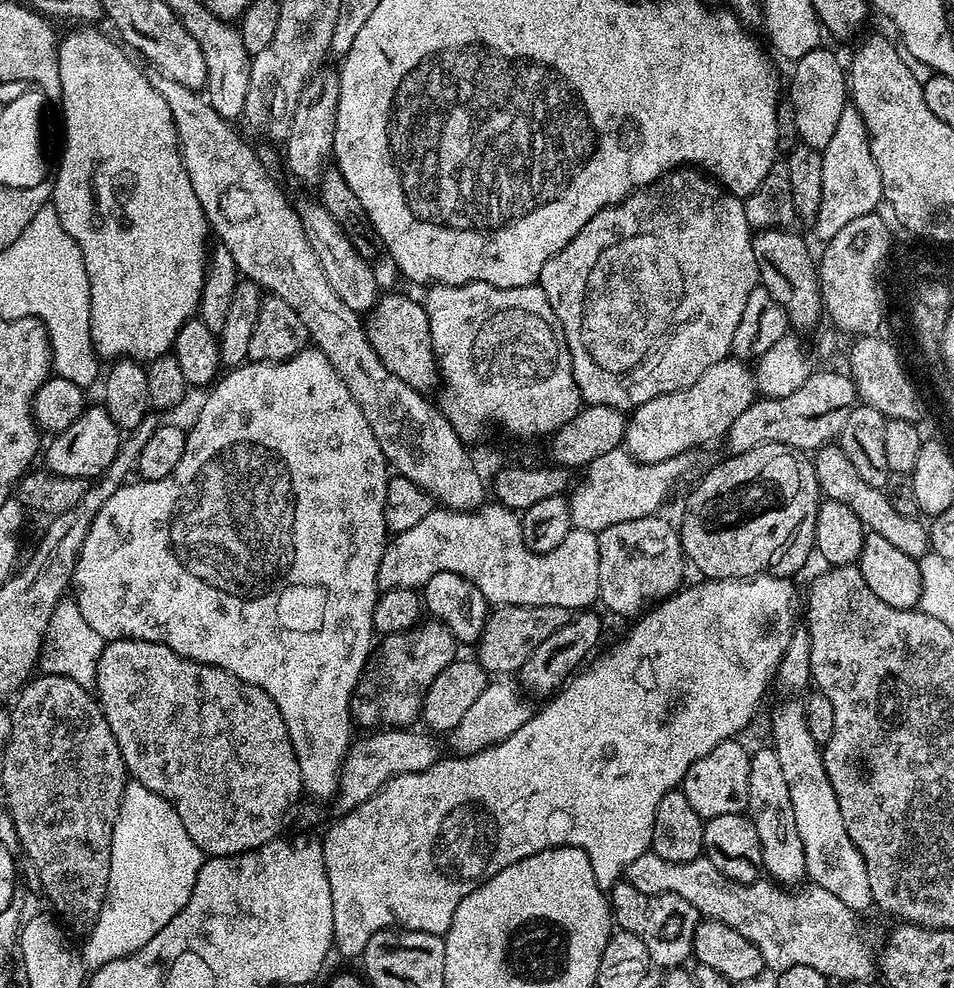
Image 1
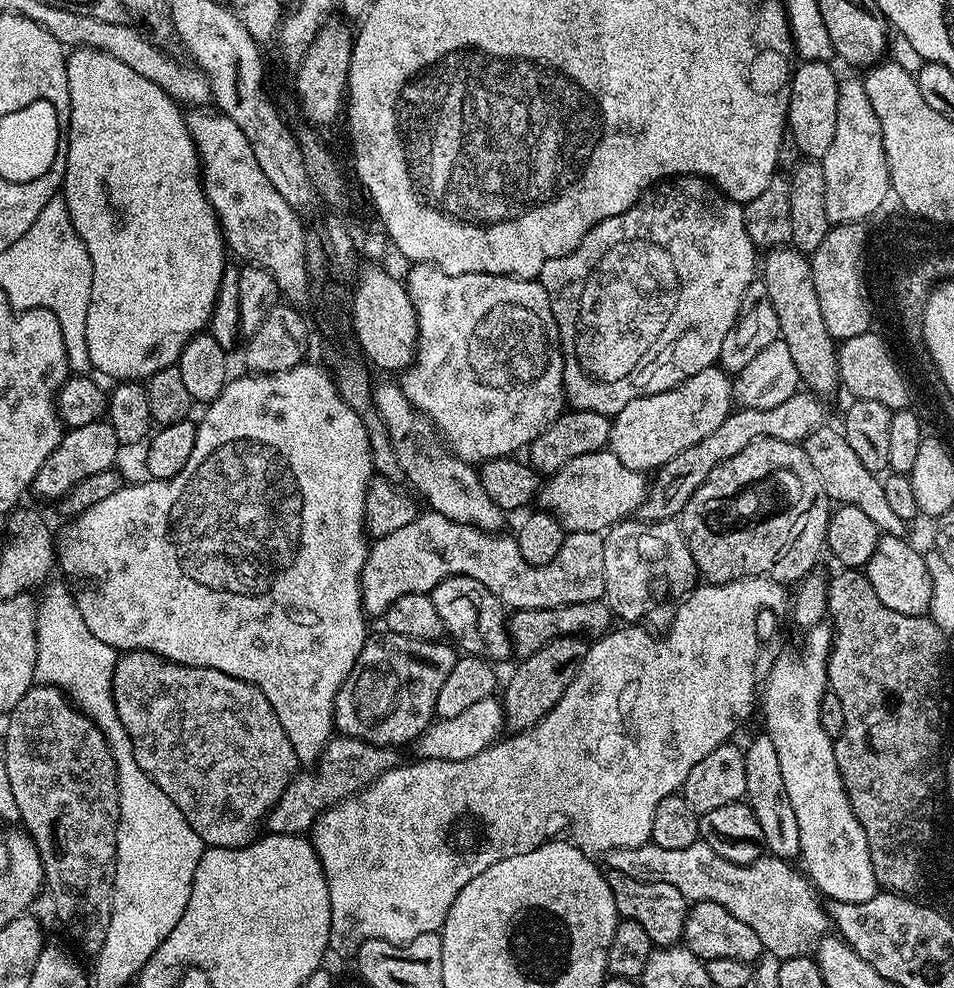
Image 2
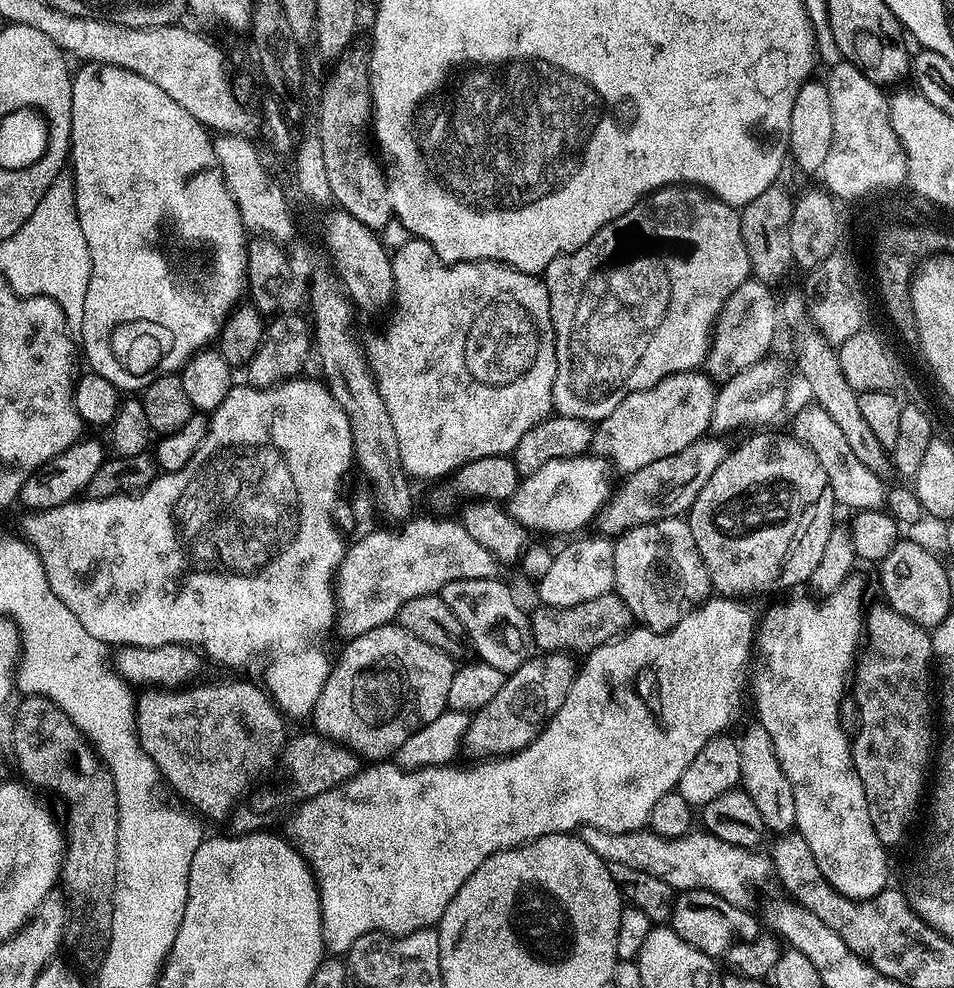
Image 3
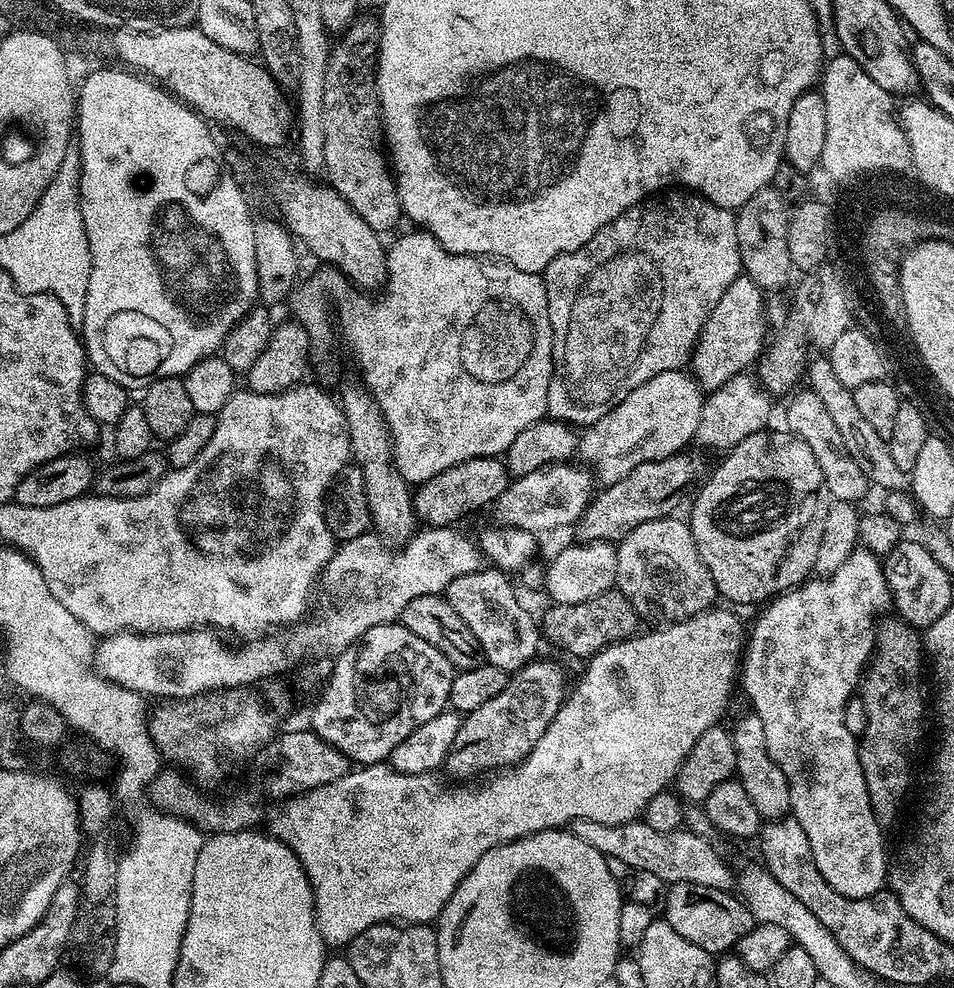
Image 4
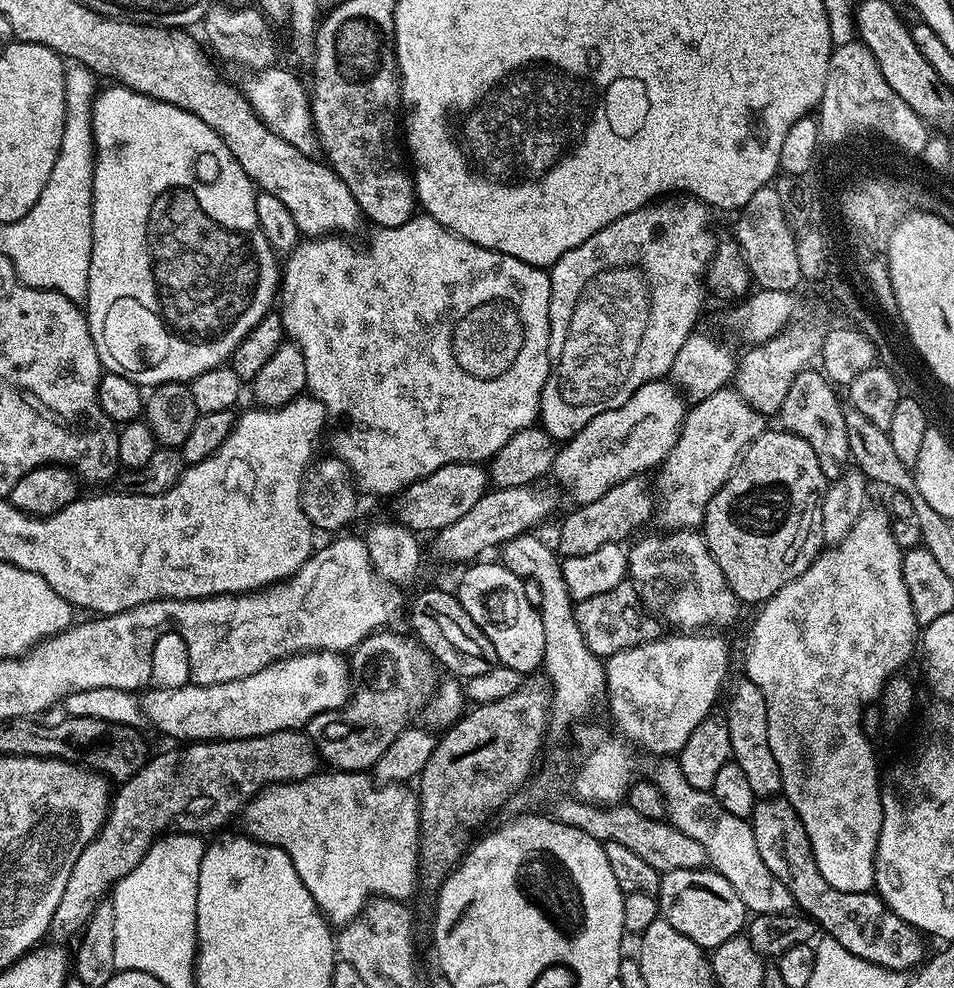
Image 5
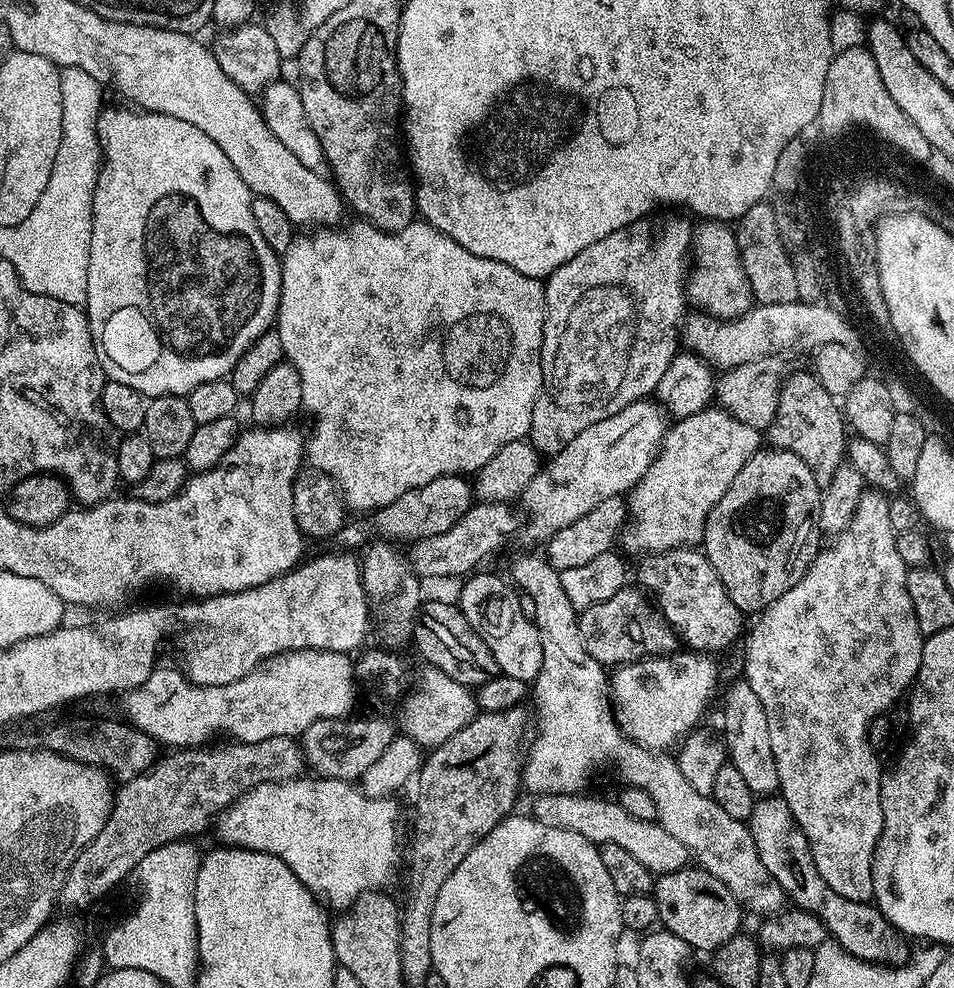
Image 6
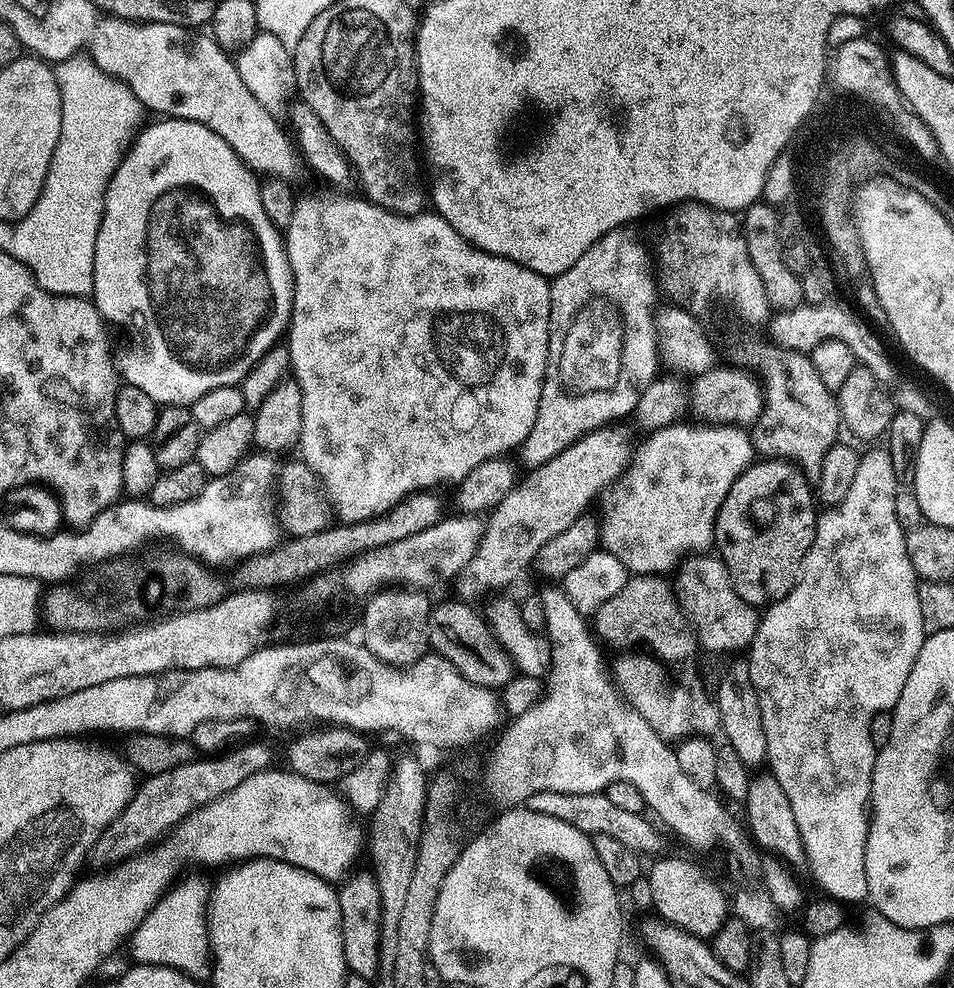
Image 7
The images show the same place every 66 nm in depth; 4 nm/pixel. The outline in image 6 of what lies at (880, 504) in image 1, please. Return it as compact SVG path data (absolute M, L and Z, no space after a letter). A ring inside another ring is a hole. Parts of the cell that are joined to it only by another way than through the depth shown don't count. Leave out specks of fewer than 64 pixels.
M811 371L796 372L780 385L780 405L774 422L766 430L766 440L772 443L769 445L773 449L798 454L823 486L832 481L832 476L845 459L844 428L846 432L846 420L837 397L831 396Z

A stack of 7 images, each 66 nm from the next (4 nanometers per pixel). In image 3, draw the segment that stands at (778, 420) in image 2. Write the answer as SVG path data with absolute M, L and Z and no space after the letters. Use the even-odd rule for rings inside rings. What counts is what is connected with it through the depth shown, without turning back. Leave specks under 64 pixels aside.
M705 434L690 442L686 450L678 450L678 454L670 454L670 458L658 458L658 462L650 462L650 466L642 466L642 470L627 473L623 477L624 486L621 490L619 487L600 512L599 531L609 538L615 538L634 526L683 517L692 507L694 498L702 494L702 486L710 482L714 470L722 466L729 454L729 445L724 445L720 440L723 439L719 435Z

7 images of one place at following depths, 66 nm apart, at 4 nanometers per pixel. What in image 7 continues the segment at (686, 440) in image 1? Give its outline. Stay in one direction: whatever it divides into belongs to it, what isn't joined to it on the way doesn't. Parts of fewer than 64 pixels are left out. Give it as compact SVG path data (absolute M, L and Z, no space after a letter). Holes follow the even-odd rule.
M624 426L599 428L575 440L550 462L531 469L528 477L521 479L502 502L487 517L486 531L474 558L460 571L459 595L464 598L476 596L490 588L504 588L512 584L531 564L538 550L550 542L550 538L562 534L570 522L585 515L600 491L612 485L628 470L634 455L632 436Z

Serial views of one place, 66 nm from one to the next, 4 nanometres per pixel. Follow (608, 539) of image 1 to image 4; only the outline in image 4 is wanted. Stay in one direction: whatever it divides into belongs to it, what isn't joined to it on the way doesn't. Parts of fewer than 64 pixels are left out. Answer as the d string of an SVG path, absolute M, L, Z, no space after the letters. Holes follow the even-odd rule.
M676 519L642 522L642 526L634 526L634 530L630 530L630 534L626 534L624 539L616 544L618 570L615 587L630 602L637 617L652 615L656 620L664 620L660 622L679 622L690 616L697 616L700 612L706 612L717 603L716 583L698 554L692 529L685 521L683 524Z

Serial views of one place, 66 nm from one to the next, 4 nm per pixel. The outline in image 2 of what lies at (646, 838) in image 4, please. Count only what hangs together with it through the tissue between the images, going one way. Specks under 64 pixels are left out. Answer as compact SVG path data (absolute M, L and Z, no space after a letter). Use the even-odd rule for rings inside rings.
M649 842L642 846L619 848L609 852L606 860L609 869L622 870L622 874L630 874L630 878L638 878L642 882L666 882L670 886L678 886L678 890L682 890L682 894L689 902L709 900L725 910L730 910L730 914L734 914L738 922L746 922L746 926L750 926L750 930L758 934L765 953L769 957L776 956L777 961L809 955L824 939L830 928L822 897L812 881L803 871L795 872L789 861L780 860L774 855L755 860L753 864L735 864L722 858L710 845L703 842L686 846L686 850L662 850L662 846Z

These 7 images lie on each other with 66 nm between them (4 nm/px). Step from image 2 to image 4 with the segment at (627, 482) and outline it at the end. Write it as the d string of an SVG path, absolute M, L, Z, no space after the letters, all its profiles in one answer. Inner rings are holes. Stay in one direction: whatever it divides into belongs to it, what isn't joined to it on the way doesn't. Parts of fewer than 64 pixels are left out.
M561 462L539 468L534 474L517 476L509 483L494 505L501 525L537 534L552 532L555 528L575 525L594 497L594 476L587 467L575 468L575 463Z

